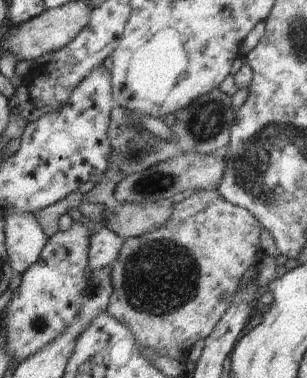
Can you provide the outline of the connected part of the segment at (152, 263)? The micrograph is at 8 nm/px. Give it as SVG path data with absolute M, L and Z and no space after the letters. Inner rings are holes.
M216 188L200 189L189 198L176 203L168 222L141 237L125 239L111 266L113 291L107 313L128 327L136 345L144 353L155 351L160 357L185 362L192 346L206 338L224 316L238 292L238 282L261 257L258 219L248 209L228 202Z

